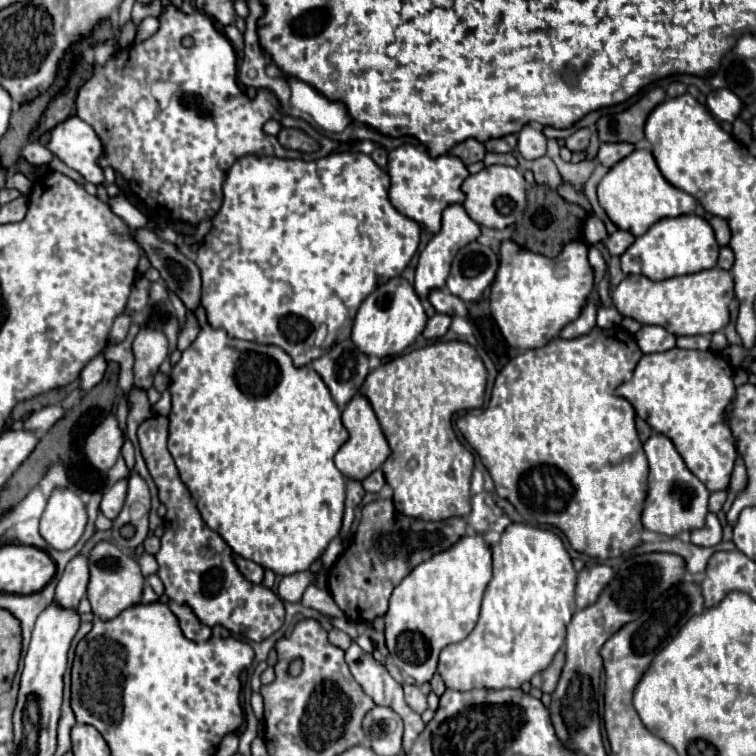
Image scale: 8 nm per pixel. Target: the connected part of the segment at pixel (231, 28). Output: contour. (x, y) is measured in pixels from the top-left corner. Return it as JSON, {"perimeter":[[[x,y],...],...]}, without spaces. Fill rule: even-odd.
{"perimeter":[[[235,25],[224,26],[224,33],[229,41],[235,46],[237,50],[242,50],[244,47],[243,35]]]}

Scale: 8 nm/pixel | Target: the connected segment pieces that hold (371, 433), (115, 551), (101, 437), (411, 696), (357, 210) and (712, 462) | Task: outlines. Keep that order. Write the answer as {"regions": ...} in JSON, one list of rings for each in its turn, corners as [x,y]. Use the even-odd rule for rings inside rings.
{"regions":[[[[358,393],[358,395],[346,405],[346,409],[342,411],[342,423],[344,423],[344,427],[346,427],[346,431],[348,431],[350,437],[348,437],[348,441],[338,449],[338,453],[334,455],[334,463],[336,463],[336,467],[338,467],[342,473],[346,473],[348,477],[362,481],[368,473],[380,469],[380,465],[388,459],[388,455],[390,455],[388,441],[386,441],[386,437],[384,437],[384,433],[382,433],[382,427],[380,427],[378,419],[376,419],[376,413],[372,411],[368,399],[366,399],[362,393]]],[[[100,541],[94,545],[94,549],[88,553],[90,557],[90,583],[88,583],[88,599],[92,605],[92,611],[100,619],[114,619],[124,609],[138,605],[142,601],[142,589],[144,589],[144,577],[140,573],[138,561],[124,555],[116,545],[108,541]]],[[[108,415],[104,423],[100,423],[100,427],[96,427],[96,431],[86,439],[84,453],[96,469],[106,472],[116,463],[122,445],[124,445],[124,433],[118,425],[118,419]]],[[[404,683],[404,697],[406,697],[406,703],[408,703],[416,713],[426,711],[426,695],[424,695],[416,685],[406,685],[406,683]]],[[[352,151],[332,153],[332,155],[316,159],[316,161],[256,157],[256,155],[248,155],[248,157],[238,159],[232,165],[232,169],[224,181],[224,205],[214,215],[214,219],[212,219],[214,227],[208,233],[208,237],[204,237],[206,245],[202,245],[198,249],[198,257],[196,257],[196,265],[202,271],[202,301],[200,301],[200,305],[206,311],[208,325],[212,325],[214,329],[226,329],[226,333],[230,337],[236,337],[236,339],[246,339],[246,341],[254,341],[254,343],[262,343],[262,345],[276,345],[292,357],[296,367],[306,367],[314,359],[324,355],[334,345],[340,325],[344,325],[348,319],[354,319],[360,303],[376,289],[376,285],[380,281],[398,277],[418,249],[420,225],[416,221],[400,215],[392,207],[392,203],[388,199],[388,187],[390,187],[388,173],[384,169],[380,169],[372,161],[370,155],[364,155],[360,151],[356,151],[356,153],[352,153]],[[320,325],[328,327],[328,335],[326,335],[324,347],[314,347],[314,335],[316,335],[316,329]]],[[[674,347],[664,353],[642,355],[634,377],[614,391],[628,399],[636,415],[654,431],[672,439],[688,469],[708,487],[710,493],[728,489],[736,459],[726,415],[736,397],[732,375],[728,361],[714,351],[688,351]]]]}

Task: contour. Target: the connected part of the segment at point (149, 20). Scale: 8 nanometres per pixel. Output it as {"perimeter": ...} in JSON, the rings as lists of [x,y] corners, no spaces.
{"perimeter":[[[146,17],[146,19],[138,25],[138,31],[136,31],[136,39],[134,39],[134,43],[142,43],[142,41],[146,41],[148,37],[152,37],[152,35],[158,31],[158,27],[160,27],[158,17]]]}

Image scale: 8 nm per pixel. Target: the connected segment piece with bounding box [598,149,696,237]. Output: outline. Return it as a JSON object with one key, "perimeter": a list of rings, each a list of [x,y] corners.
{"perimeter":[[[648,149],[632,151],[604,175],[604,179],[598,185],[598,201],[610,217],[610,221],[618,229],[630,231],[634,237],[644,235],[650,229],[650,225],[654,225],[660,219],[694,213],[696,209],[696,199],[692,195],[676,189],[662,177]]]}

